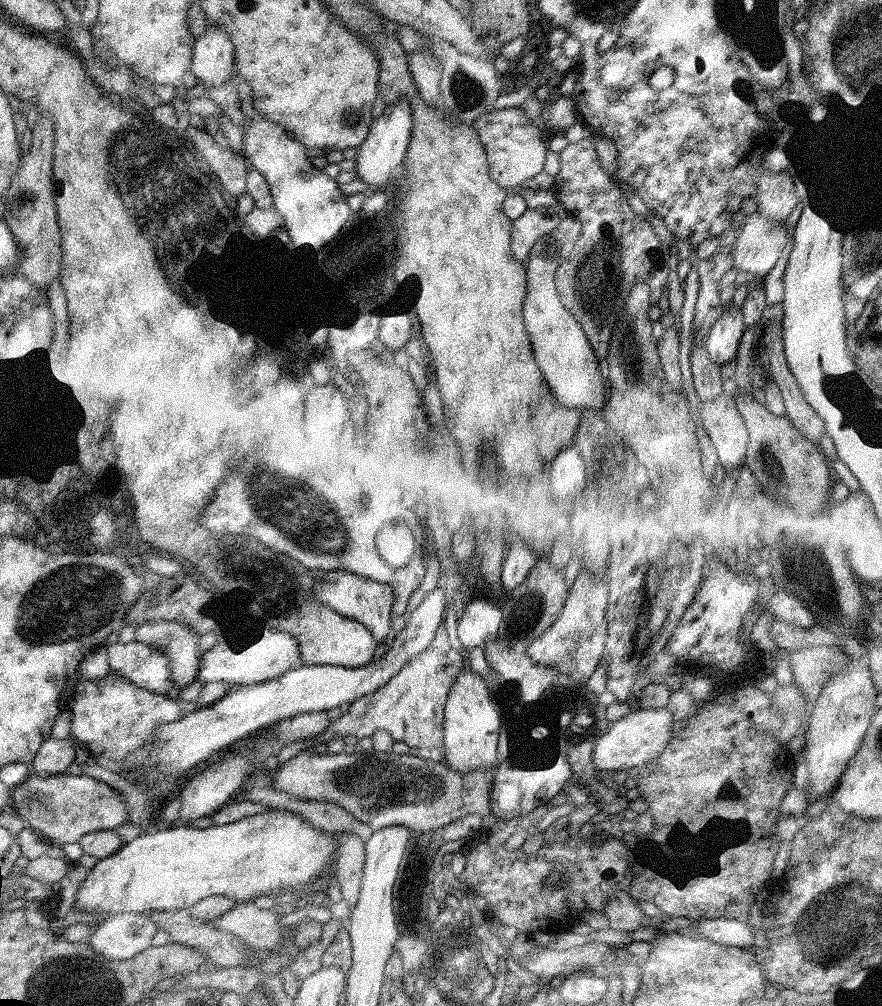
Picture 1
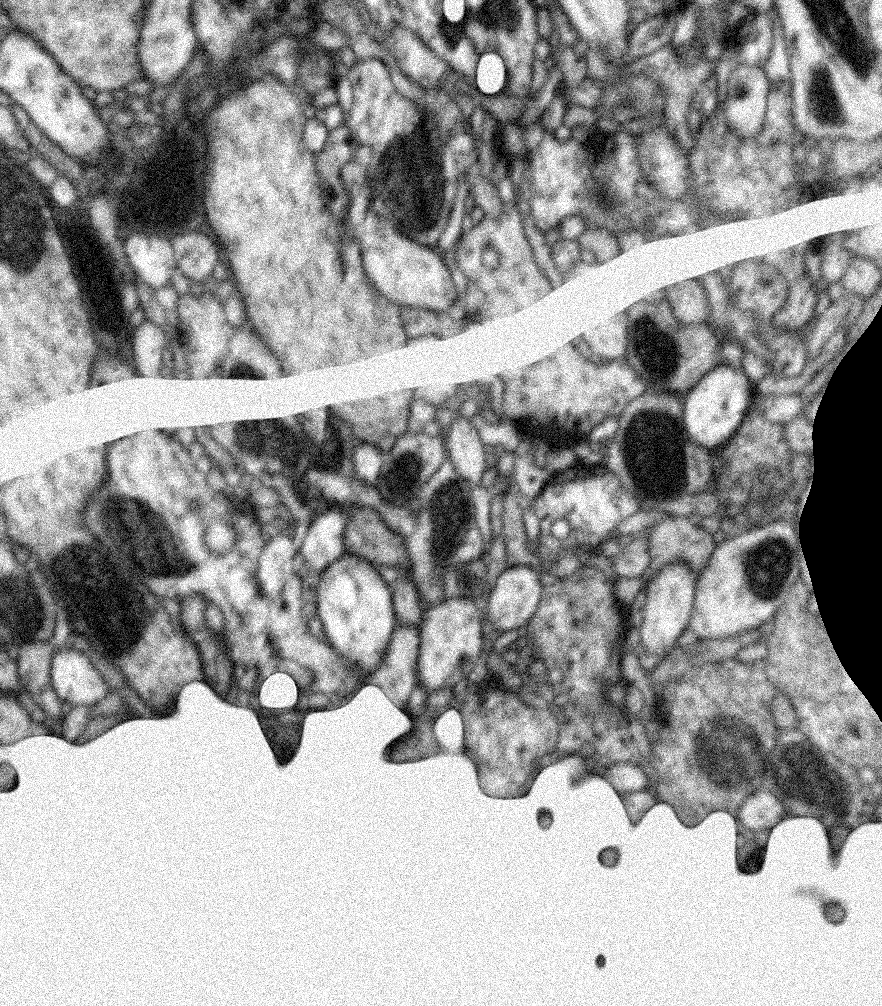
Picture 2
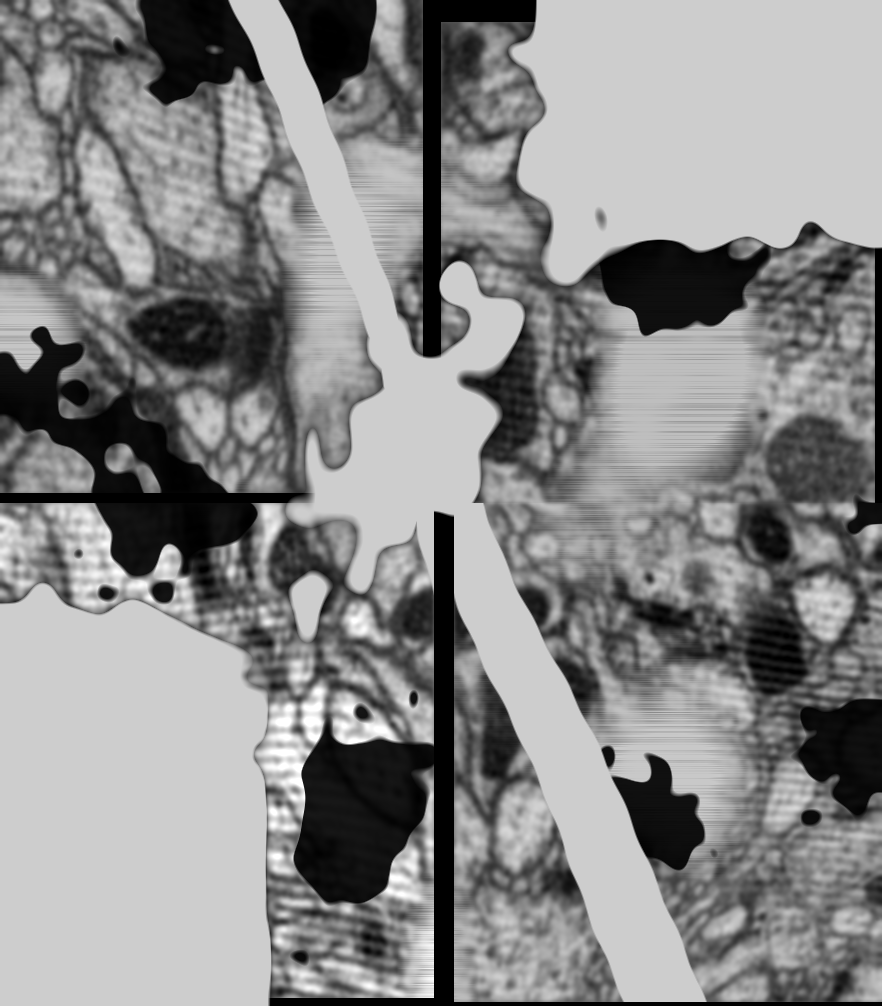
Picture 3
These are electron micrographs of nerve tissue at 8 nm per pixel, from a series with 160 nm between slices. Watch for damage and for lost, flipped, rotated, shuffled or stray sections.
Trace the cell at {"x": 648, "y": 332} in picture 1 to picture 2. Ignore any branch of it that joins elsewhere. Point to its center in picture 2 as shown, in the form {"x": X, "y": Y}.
{"x": 549, "y": 386}

